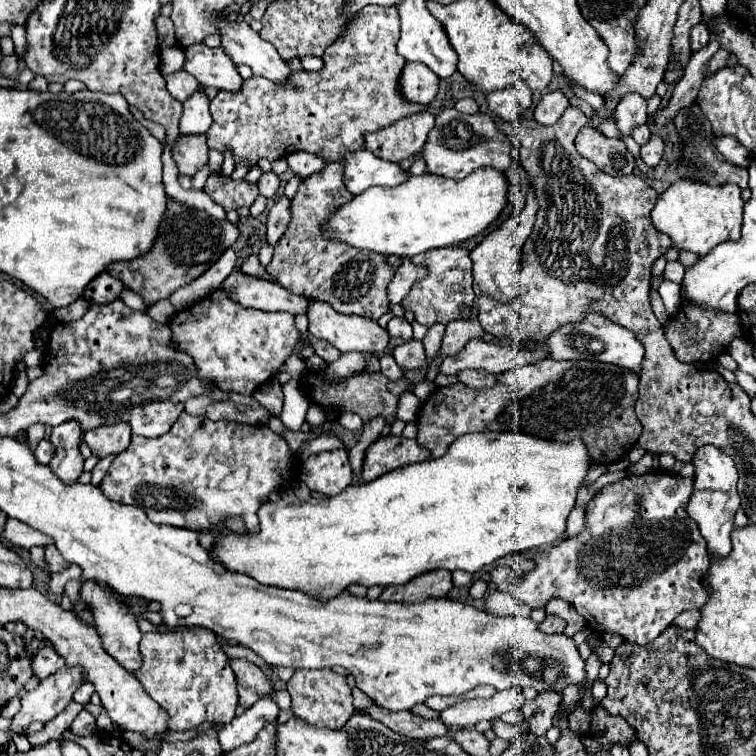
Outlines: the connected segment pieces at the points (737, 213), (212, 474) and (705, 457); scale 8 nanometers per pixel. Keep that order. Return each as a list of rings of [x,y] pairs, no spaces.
[[[677,179],[659,195],[655,209],[651,211],[651,223],[657,231],[669,235],[679,249],[703,255],[723,241],[739,239],[743,205],[745,203],[741,199],[741,189],[737,185],[725,183],[719,187],[711,187],[699,181]]]
[[[181,413],[173,427],[155,439],[133,437],[131,445],[113,459],[99,489],[117,503],[137,505],[157,525],[185,527],[191,531],[203,531],[217,527],[229,517],[241,515],[245,529],[257,533],[259,519],[257,509],[267,501],[267,495],[275,487],[283,487],[291,475],[295,475],[295,457],[285,439],[273,433],[267,425],[243,425],[235,421],[209,421],[201,415]]]
[[[703,445],[701,449],[697,449],[691,463],[695,467],[695,477],[693,477],[695,487],[693,487],[691,499],[687,503],[687,513],[699,525],[699,531],[701,531],[703,539],[707,541],[709,553],[727,557],[727,553],[731,553],[731,529],[735,527],[733,517],[735,517],[735,511],[739,509],[739,501],[741,501],[739,493],[737,493],[739,475],[737,475],[735,463],[731,457],[727,457],[713,445]]]

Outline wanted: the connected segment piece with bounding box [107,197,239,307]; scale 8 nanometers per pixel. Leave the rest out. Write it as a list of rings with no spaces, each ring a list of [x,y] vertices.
[[[167,197],[167,209],[159,223],[159,231],[153,247],[131,261],[115,261],[107,265],[107,273],[119,279],[125,287],[137,291],[145,305],[153,305],[161,299],[167,299],[179,287],[191,283],[199,275],[203,275],[221,255],[229,249],[239,237],[237,225],[229,221],[217,221],[211,215],[191,209],[175,199]]]

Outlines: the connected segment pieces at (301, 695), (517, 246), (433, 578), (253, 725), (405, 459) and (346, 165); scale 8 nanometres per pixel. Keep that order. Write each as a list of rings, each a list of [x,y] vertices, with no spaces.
[[[297,669],[295,675],[287,681],[287,691],[293,699],[291,709],[295,717],[303,719],[309,725],[321,725],[325,729],[341,729],[347,723],[347,717],[355,713],[351,703],[351,689],[343,675],[335,675],[329,669]]]
[[[531,185],[531,193],[527,195],[525,207],[521,211],[517,211],[515,215],[511,215],[501,227],[491,231],[491,235],[483,237],[483,241],[469,253],[469,257],[473,261],[473,279],[475,279],[475,285],[481,289],[481,293],[487,293],[503,303],[511,301],[517,295],[515,283],[517,283],[517,273],[519,273],[519,265],[521,265],[521,247],[527,241],[527,237],[531,235],[537,211],[539,211],[539,205],[535,201],[535,193],[533,193],[533,185]]]
[[[427,573],[427,577],[415,577],[399,589],[383,589],[379,601],[387,603],[421,603],[427,599],[439,599],[453,587],[451,573]]]
[[[269,697],[259,699],[255,705],[245,709],[243,715],[239,715],[231,723],[223,725],[223,729],[217,733],[223,753],[229,753],[231,749],[237,749],[245,743],[251,743],[257,737],[259,729],[263,729],[263,725],[267,721],[275,721],[277,717],[279,717],[277,703]]]
[[[387,435],[367,447],[361,479],[373,481],[393,469],[399,469],[409,463],[421,463],[427,459],[431,459],[431,455],[415,439]]]
[[[367,149],[345,153],[341,163],[343,163],[343,183],[353,195],[359,195],[373,185],[395,187],[409,179],[407,173],[397,163],[383,161],[369,153]]]

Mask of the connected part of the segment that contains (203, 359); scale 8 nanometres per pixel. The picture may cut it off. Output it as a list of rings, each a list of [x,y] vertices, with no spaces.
[[[221,289],[197,301],[195,305],[175,313],[167,325],[171,329],[171,339],[177,345],[175,349],[193,357],[199,379],[213,379],[221,389],[239,391],[243,395],[251,395],[259,385],[273,379],[279,367],[285,363],[285,359],[293,353],[295,343],[299,341],[299,333],[295,329],[295,321],[291,313],[283,313],[283,311],[265,313],[265,311],[243,309],[235,305],[225,293],[221,293]]]

